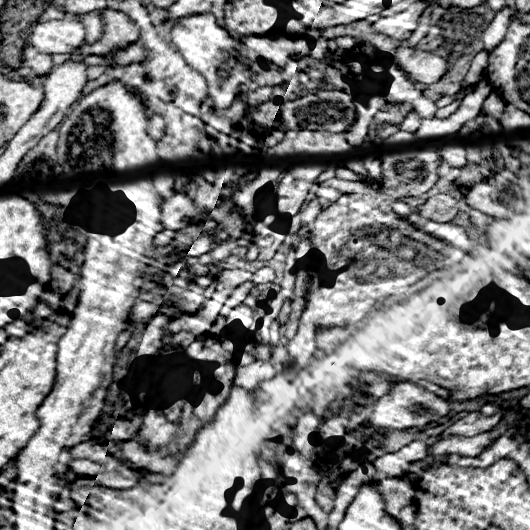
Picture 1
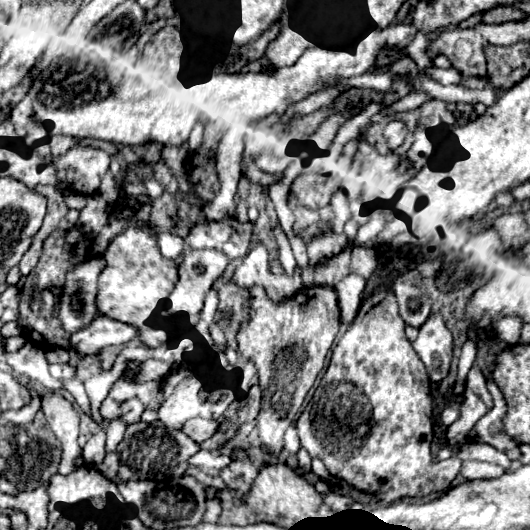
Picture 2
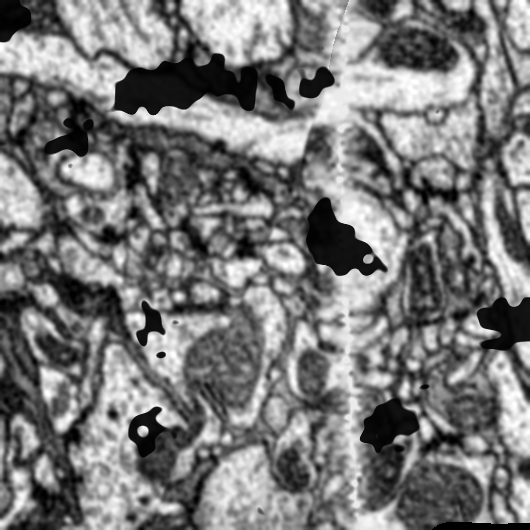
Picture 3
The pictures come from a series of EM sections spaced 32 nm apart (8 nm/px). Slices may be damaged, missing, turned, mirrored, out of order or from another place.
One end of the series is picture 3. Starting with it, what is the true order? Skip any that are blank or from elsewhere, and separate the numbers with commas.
3, 1, 2

